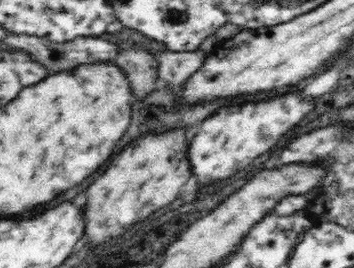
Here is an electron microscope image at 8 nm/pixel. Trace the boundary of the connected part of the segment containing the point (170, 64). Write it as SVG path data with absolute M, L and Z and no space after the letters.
M200 49L185 52L163 51L160 55L155 55L158 78L166 80L171 88L179 88L184 80L198 72L205 56L208 54Z

